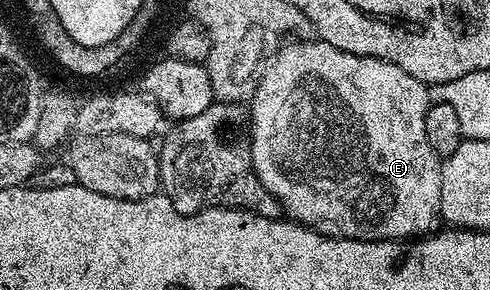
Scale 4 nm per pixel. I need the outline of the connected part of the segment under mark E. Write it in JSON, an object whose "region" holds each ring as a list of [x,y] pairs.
{"region":[[[293,40],[282,45],[275,57],[268,63],[262,73],[257,91],[247,106],[247,157],[253,167],[254,174],[275,196],[280,209],[285,210],[290,219],[309,226],[315,232],[325,234],[328,238],[350,238],[364,242],[387,242],[390,240],[416,240],[428,236],[442,225],[441,221],[441,164],[436,152],[427,140],[427,112],[431,103],[426,83],[415,80],[403,68],[391,64],[387,60],[355,56],[351,52],[343,52],[331,44],[320,40]]]}

